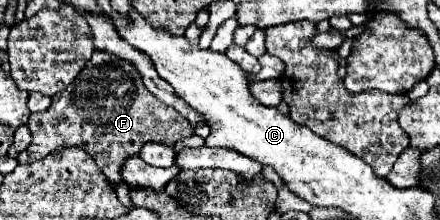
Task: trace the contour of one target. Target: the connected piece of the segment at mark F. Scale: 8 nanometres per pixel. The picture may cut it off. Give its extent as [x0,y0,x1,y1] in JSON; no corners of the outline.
[17,51,193,187]

